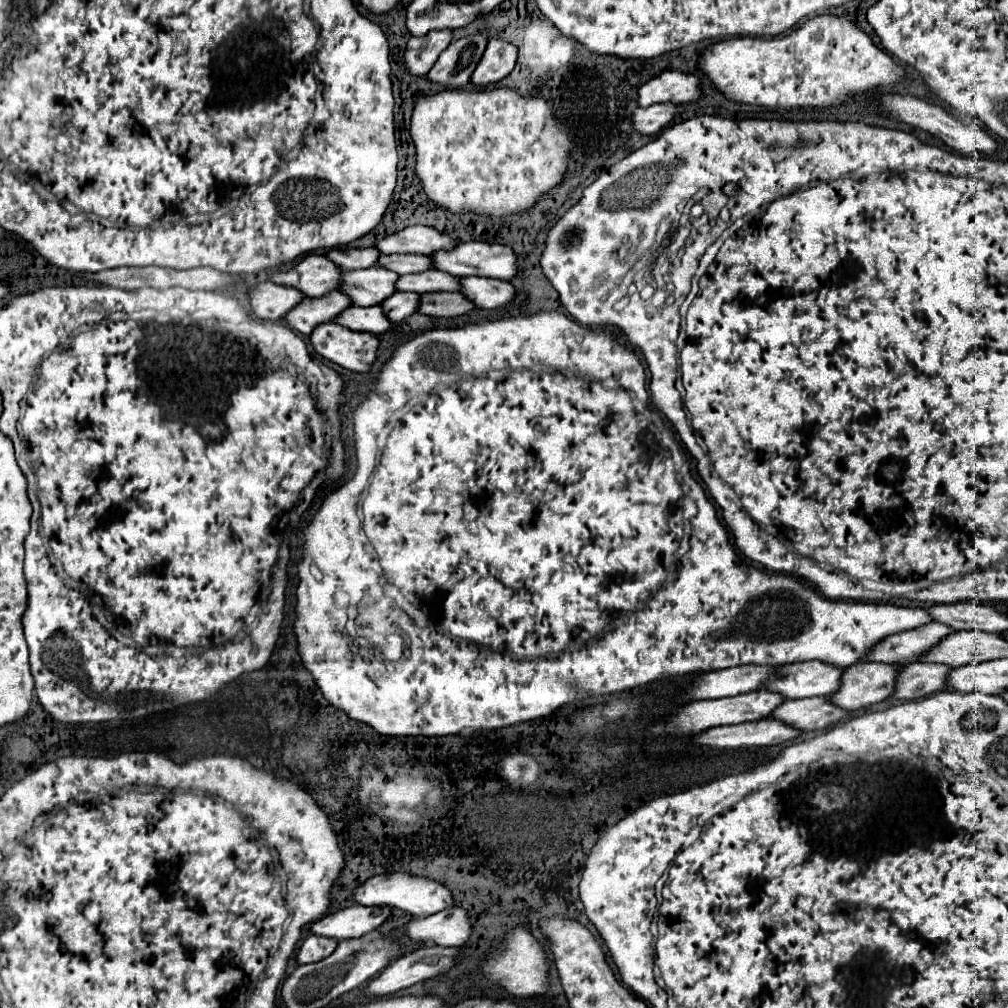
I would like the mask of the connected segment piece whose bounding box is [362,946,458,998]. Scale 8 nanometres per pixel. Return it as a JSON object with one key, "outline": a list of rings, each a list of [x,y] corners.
{"outline":[[[428,946],[412,954],[406,954],[394,960],[378,978],[374,978],[362,990],[362,994],[366,998],[382,998],[402,988],[408,988],[416,982],[422,982],[426,978],[432,978],[452,968],[456,954],[458,954],[456,948],[444,948],[444,946]]]}

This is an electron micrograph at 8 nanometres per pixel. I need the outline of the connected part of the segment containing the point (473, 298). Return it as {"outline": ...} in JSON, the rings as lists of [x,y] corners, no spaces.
{"outline":[[[464,276],[460,278],[460,294],[464,294],[476,308],[494,310],[514,298],[514,288],[506,280]]]}

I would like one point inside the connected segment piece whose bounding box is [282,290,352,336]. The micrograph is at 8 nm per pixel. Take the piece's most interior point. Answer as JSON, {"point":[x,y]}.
{"point":[310,312]}

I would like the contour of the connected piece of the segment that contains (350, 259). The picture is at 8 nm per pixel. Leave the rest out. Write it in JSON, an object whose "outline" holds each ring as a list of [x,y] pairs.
{"outline":[[[332,248],[326,258],[334,262],[342,270],[358,270],[358,268],[370,268],[378,262],[378,250],[374,248]]]}

